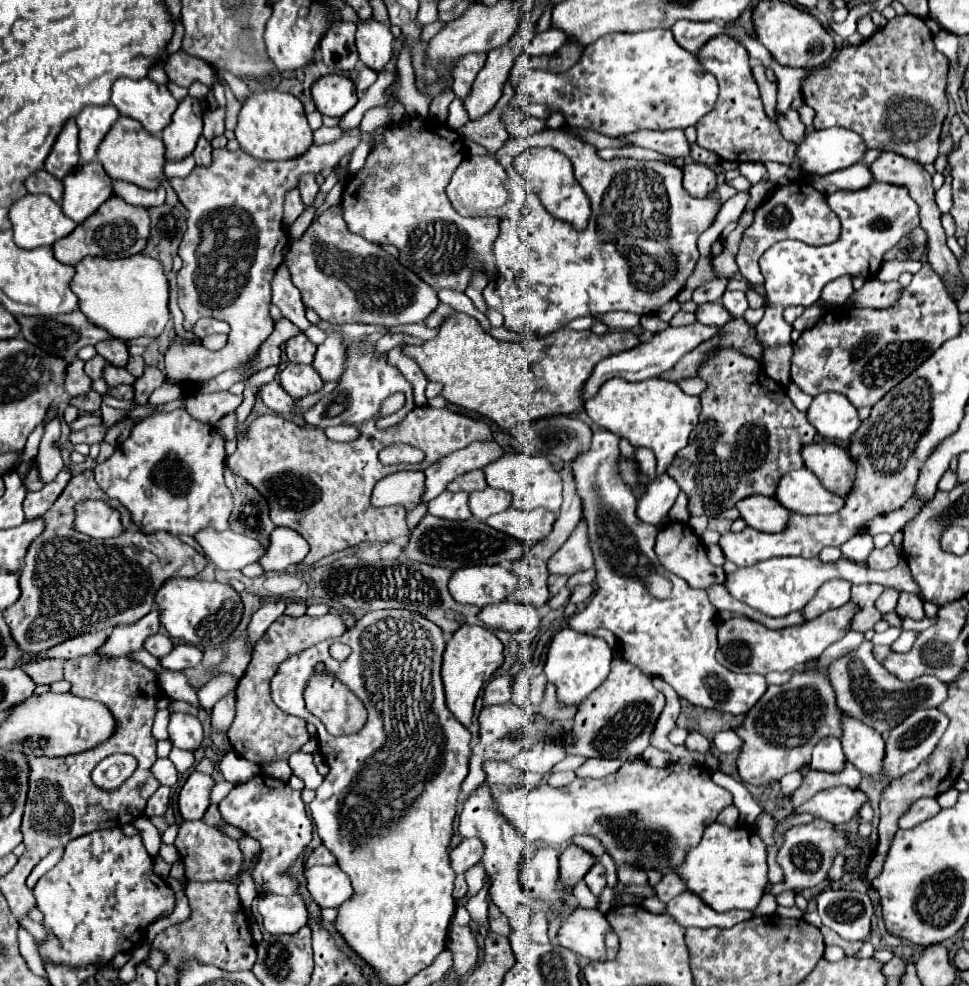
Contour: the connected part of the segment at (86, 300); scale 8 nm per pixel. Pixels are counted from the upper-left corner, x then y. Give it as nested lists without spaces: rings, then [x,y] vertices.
[[[142,254],[118,260],[86,256],[74,266],[74,270],[76,274],[70,282],[70,288],[78,298],[80,312],[90,324],[104,328],[110,336],[118,340],[130,340],[138,336],[156,338],[170,320],[168,278],[164,276],[158,260]]]

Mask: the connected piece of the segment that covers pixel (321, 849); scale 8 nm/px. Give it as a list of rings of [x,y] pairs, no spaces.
[[[322,844],[318,848],[314,848],[312,854],[306,858],[306,868],[316,866],[316,864],[334,864],[334,856]]]

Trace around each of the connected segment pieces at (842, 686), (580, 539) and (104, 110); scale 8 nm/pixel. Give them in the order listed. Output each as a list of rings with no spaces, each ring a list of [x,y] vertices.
[[[864,640],[850,654],[834,660],[828,666],[828,678],[836,692],[838,708],[848,712],[850,716],[860,718],[878,732],[892,730],[914,710],[940,706],[946,700],[946,690],[948,690],[948,686],[934,676],[922,676],[912,682],[902,682],[898,676],[890,674],[880,662],[876,662],[872,654],[872,642],[868,640]]]
[[[580,522],[574,532],[568,536],[564,546],[548,560],[548,572],[558,576],[572,576],[576,572],[592,568],[594,558],[588,546],[586,526]]]
[[[108,104],[108,106],[86,106],[78,116],[76,116],[76,124],[80,128],[80,162],[86,164],[90,160],[94,160],[96,156],[96,148],[102,142],[102,138],[106,136],[106,132],[110,130],[110,126],[116,122],[118,118],[118,110]]]

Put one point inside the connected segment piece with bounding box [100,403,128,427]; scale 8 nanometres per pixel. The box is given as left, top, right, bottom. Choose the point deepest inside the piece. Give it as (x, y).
(110, 416)

